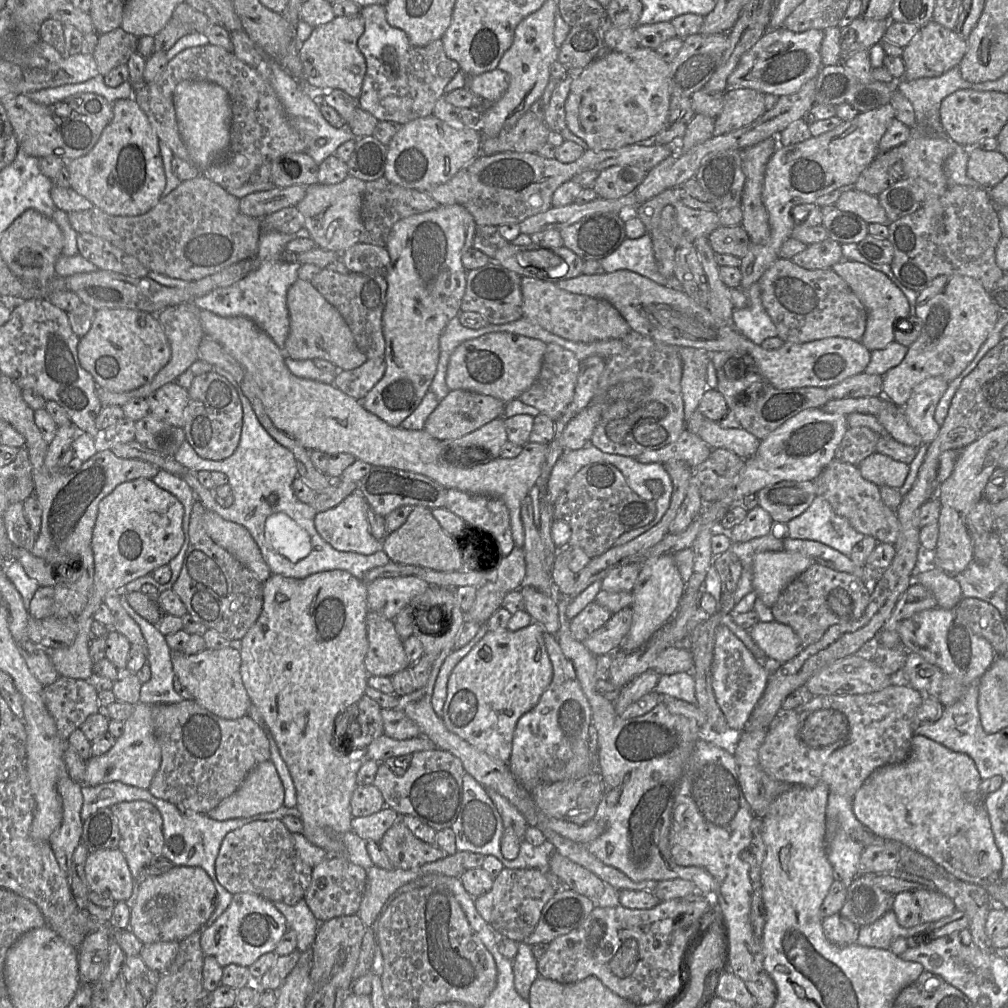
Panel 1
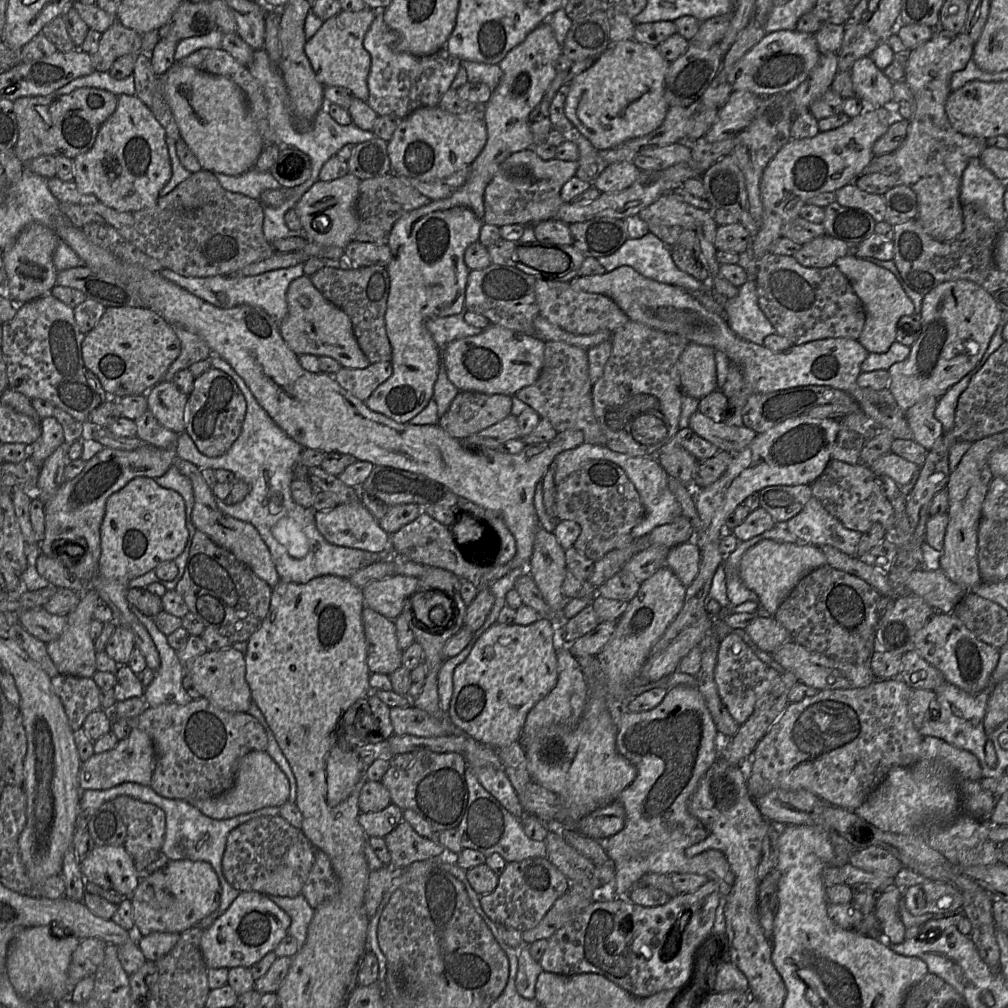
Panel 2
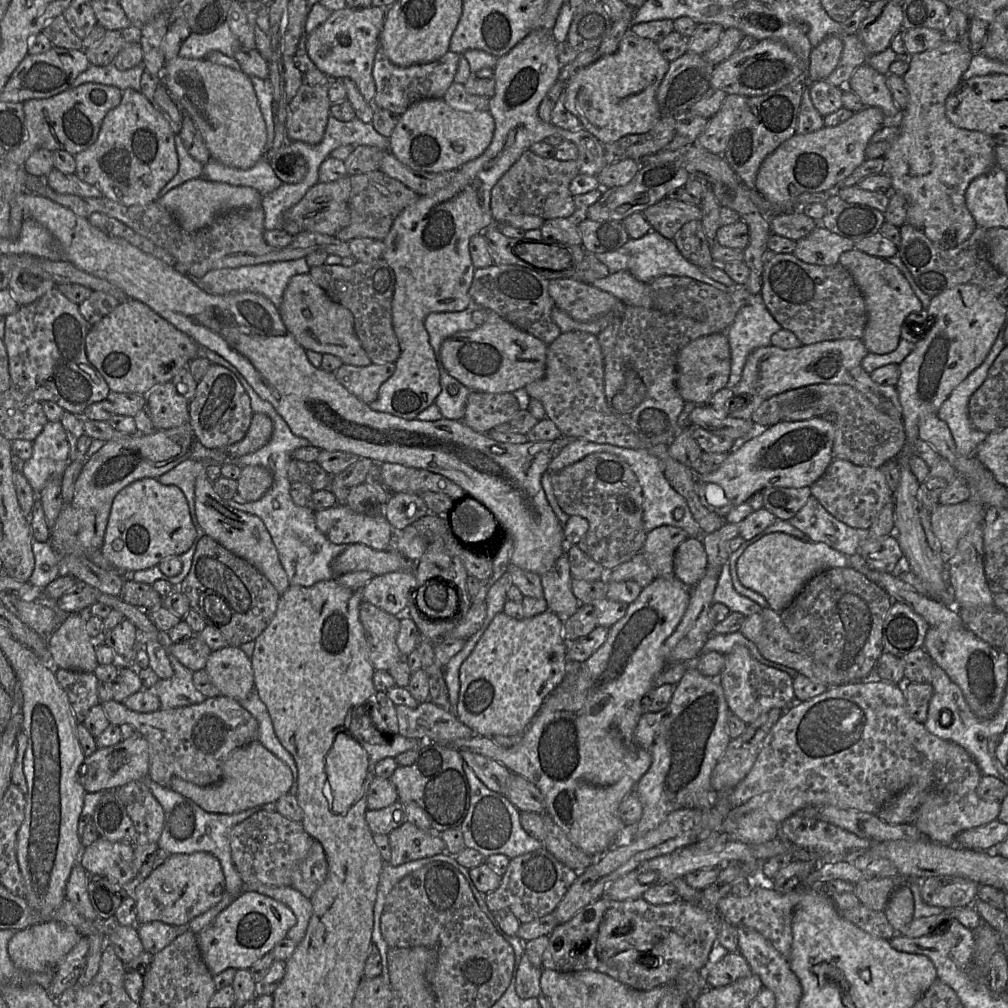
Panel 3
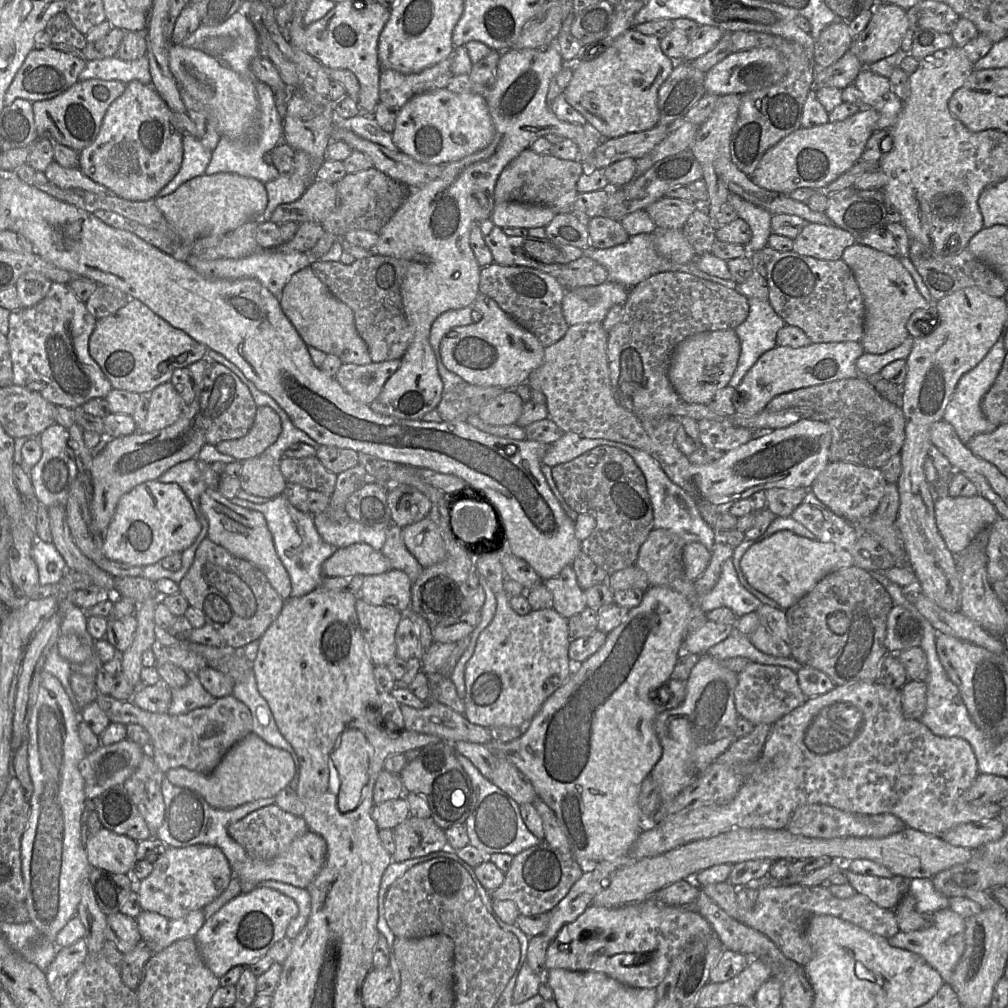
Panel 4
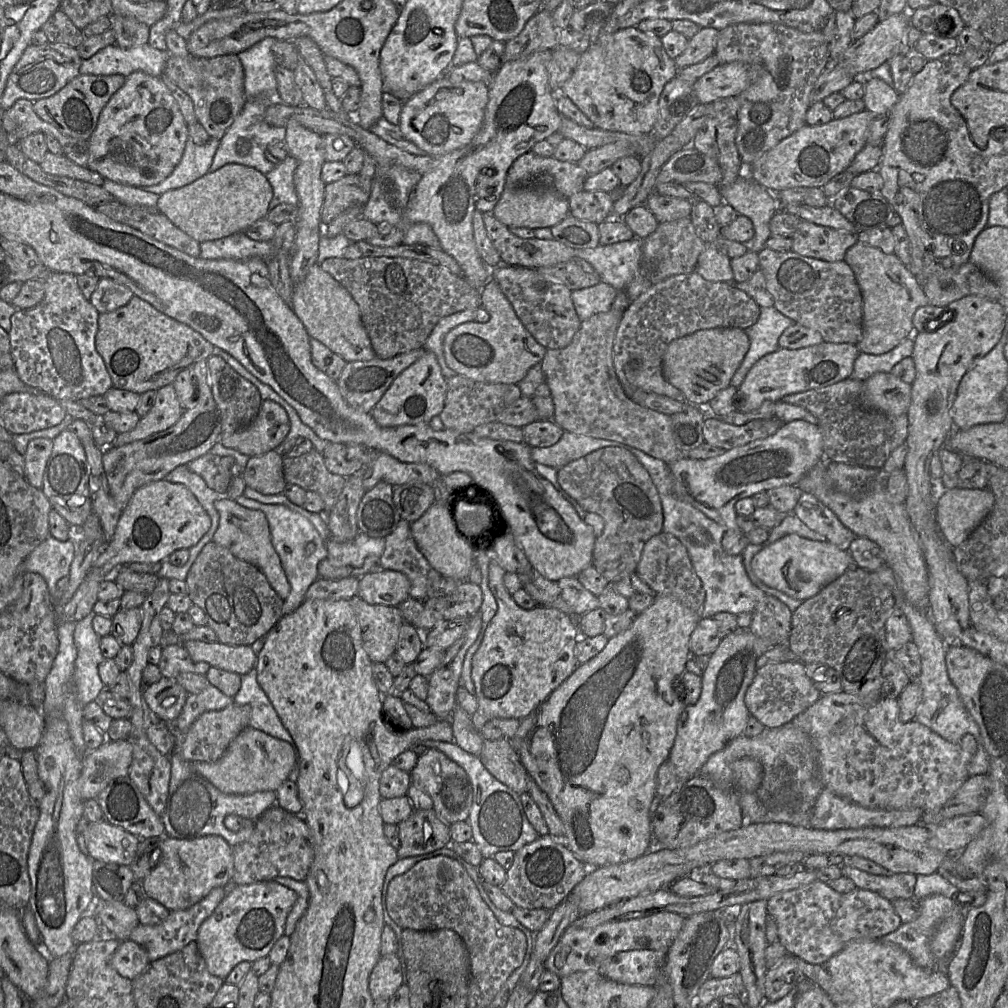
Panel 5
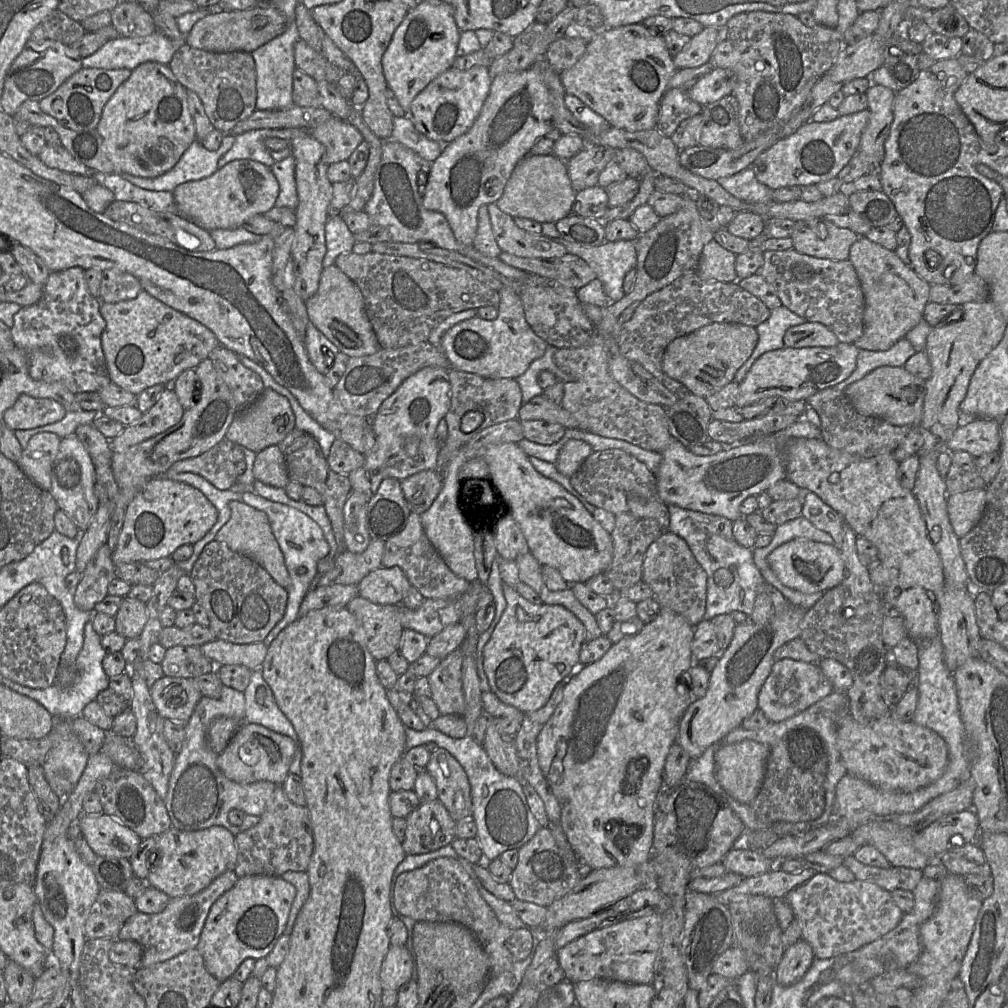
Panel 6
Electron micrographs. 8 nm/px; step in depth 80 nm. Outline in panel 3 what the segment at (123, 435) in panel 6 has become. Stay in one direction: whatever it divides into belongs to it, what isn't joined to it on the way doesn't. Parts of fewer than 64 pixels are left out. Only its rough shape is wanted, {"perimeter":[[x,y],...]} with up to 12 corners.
{"perimeter":[[172,382],[146,395],[156,430],[188,423],[189,400]]}

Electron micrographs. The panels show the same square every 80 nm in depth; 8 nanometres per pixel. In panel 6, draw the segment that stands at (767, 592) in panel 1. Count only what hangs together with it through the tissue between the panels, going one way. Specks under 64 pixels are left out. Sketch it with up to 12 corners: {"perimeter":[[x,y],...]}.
{"perimeter":[[805,538],[778,546],[768,564],[804,594],[839,585],[838,546]]}

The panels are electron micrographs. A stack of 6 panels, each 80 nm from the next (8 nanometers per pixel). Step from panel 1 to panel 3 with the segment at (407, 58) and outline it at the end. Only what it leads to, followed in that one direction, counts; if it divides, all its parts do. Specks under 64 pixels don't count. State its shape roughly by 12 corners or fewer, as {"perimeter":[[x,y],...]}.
{"perimeter":[[379,46],[374,107],[400,116],[443,98],[460,54],[400,67]]}

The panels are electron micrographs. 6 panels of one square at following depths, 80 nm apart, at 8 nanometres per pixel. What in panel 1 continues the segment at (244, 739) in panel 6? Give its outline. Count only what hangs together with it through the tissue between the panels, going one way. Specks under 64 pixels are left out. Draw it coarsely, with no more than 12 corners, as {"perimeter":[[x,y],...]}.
{"perimeter":[[271,760],[256,765],[235,793],[206,815],[248,818],[284,807]]}

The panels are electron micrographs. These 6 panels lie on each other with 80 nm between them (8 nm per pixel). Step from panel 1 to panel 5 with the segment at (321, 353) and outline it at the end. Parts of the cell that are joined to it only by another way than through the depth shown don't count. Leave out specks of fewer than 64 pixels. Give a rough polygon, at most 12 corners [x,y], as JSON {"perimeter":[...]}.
{"perimeter":[[311,266],[291,308],[345,361],[376,356],[349,291]]}

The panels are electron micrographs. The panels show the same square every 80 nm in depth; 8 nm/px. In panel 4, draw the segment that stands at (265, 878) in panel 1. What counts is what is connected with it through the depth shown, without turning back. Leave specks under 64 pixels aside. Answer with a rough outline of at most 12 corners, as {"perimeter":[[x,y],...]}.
{"perimeter":[[276,804],[227,827],[252,858],[270,860],[310,831]]}

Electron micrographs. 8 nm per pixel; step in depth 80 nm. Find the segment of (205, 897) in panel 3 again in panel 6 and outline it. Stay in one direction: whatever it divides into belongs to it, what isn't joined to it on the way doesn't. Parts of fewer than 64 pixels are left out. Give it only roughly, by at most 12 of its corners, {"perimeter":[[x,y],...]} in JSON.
{"perimeter":[[222,826],[170,828],[146,884],[170,898],[234,871],[235,835]]}

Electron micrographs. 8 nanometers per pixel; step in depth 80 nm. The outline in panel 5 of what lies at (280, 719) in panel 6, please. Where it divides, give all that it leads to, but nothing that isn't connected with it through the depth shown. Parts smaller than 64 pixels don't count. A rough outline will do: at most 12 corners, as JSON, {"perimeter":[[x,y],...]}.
{"perimeter":[[254,668],[241,676],[233,699],[250,707],[250,727],[293,747],[299,776],[297,748],[282,725]]}

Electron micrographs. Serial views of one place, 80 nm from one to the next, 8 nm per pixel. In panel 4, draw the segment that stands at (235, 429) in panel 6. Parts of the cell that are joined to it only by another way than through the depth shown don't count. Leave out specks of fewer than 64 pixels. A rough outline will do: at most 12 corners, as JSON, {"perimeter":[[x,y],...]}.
{"perimeter":[[257,406],[243,437],[216,449],[242,462],[277,440],[281,420],[269,406]]}

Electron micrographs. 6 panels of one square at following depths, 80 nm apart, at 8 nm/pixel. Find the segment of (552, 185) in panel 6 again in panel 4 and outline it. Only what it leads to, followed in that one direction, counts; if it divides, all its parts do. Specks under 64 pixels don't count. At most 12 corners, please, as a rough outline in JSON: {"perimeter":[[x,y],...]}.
{"perimeter":[[502,202],[490,218],[502,229],[547,226],[555,215],[542,205]]}

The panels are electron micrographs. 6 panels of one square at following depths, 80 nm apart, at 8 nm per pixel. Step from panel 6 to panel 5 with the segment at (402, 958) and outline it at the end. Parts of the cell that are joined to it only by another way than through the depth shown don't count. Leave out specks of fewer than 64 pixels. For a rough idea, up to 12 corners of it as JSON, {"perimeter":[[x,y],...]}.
{"perimeter":[[399,953],[381,956],[369,976],[374,1001],[405,982]]}

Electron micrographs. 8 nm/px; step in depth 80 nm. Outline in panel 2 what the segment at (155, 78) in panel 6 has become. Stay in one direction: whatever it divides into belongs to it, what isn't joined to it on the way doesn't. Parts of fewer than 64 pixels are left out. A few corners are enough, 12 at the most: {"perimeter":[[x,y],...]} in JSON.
{"perimeter":[[119,95],[72,159],[83,194],[151,207],[172,174],[165,129]]}

